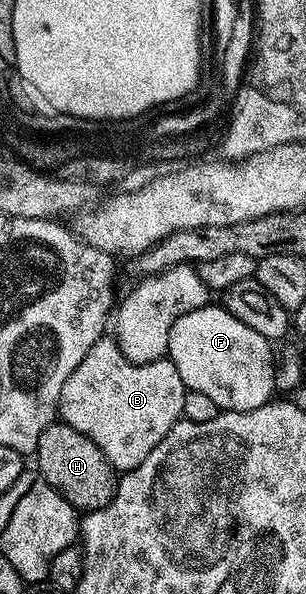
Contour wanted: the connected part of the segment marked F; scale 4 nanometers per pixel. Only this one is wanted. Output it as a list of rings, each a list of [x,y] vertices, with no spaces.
[[[209,304],[186,312],[176,319],[174,328],[170,328],[167,357],[174,364],[174,368],[178,368],[178,376],[184,381],[187,389],[210,396],[210,400],[214,400],[214,404],[218,404],[221,411],[246,412],[262,408],[273,401],[276,390],[276,366],[274,354],[272,358],[272,346],[273,343],[258,332],[254,332],[254,328],[246,328],[242,320],[230,316],[230,312],[225,310],[223,305]]]

